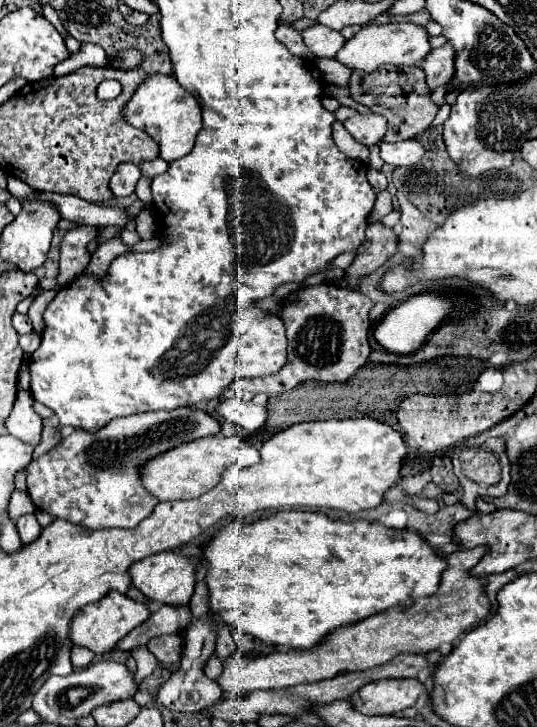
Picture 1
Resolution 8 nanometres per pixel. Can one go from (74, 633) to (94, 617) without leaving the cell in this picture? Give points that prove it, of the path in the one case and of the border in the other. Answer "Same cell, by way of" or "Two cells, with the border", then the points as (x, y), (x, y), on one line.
Same cell, by way of (84, 624)

